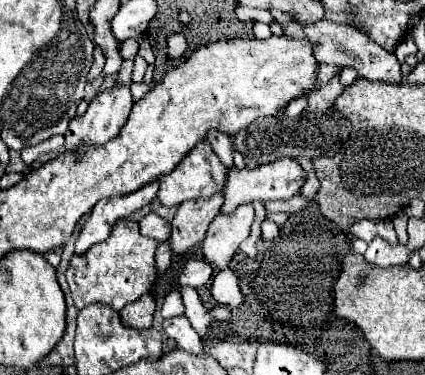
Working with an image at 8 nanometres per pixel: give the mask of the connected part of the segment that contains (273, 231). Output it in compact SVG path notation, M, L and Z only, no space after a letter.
M265 220L261 225L262 238L273 240L279 236L280 227L273 221Z

